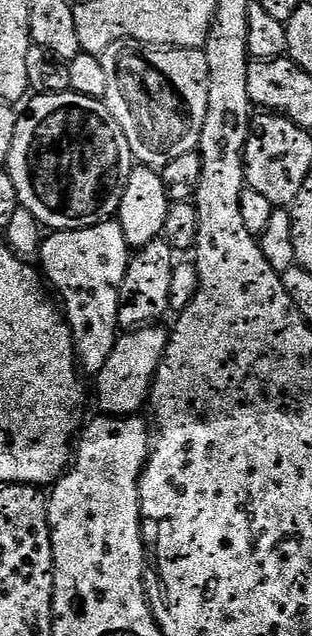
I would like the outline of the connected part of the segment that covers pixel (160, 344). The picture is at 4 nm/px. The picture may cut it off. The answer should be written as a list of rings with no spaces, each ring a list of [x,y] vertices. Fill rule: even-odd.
[[[158,324],[145,325],[142,329],[124,332],[115,338],[113,355],[105,359],[105,367],[94,378],[93,397],[99,400],[104,414],[109,417],[133,417],[140,412],[139,408],[148,404],[151,396],[151,385],[159,370],[161,359],[167,350],[168,330]]]

